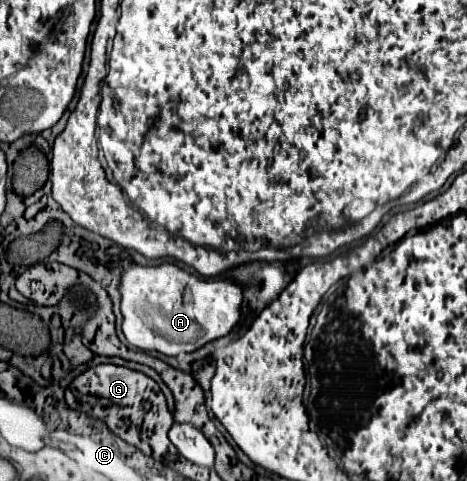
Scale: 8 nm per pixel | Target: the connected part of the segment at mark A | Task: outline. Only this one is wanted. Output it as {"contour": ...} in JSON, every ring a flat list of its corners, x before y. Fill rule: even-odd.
{"contour":[[174,262,156,267,130,265,120,281,122,331,126,341,142,351,158,351,162,355,192,353,202,345,226,337,240,321,244,287,234,279,204,281]]}

